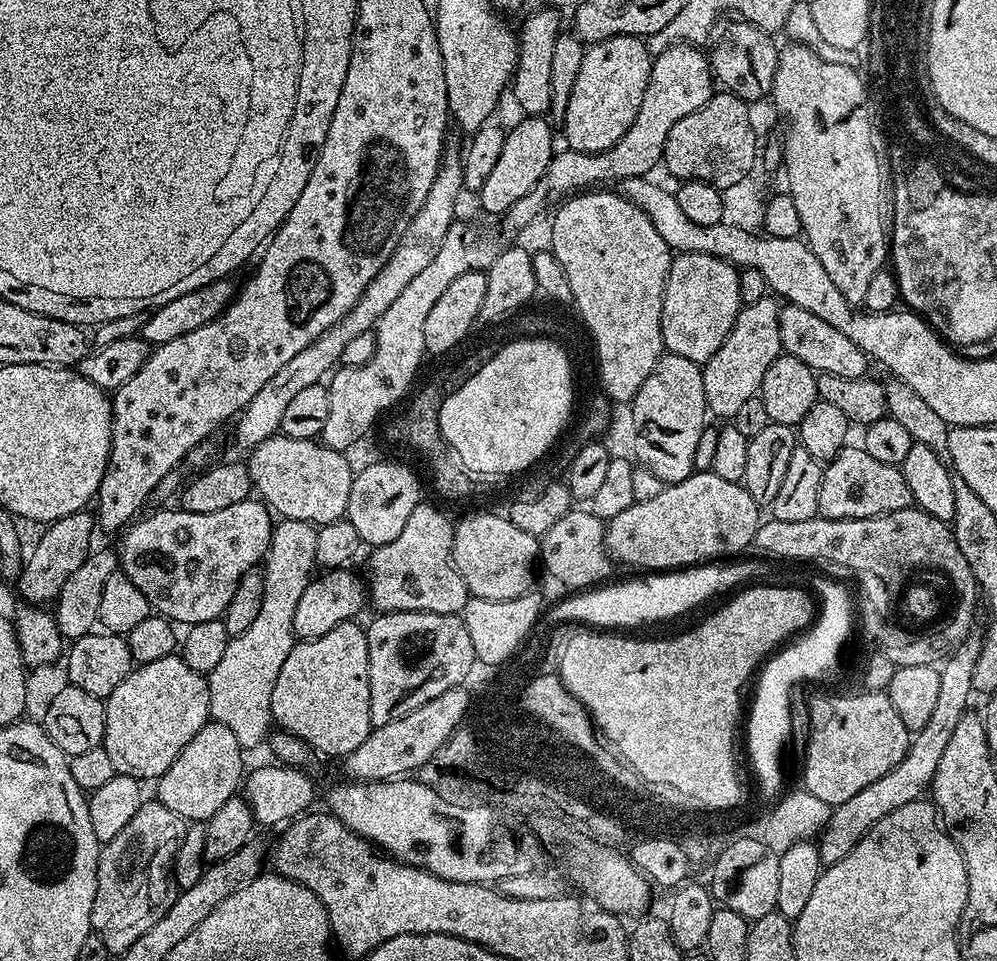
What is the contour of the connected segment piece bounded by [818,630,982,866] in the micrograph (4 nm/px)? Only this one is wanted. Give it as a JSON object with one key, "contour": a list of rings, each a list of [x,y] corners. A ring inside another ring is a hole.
{"contour":[[[972,630],[948,656],[943,657],[938,668],[940,685],[934,711],[930,713],[926,726],[922,726],[922,730],[918,730],[911,737],[902,762],[898,762],[898,766],[894,766],[894,770],[890,770],[878,782],[870,782],[870,786],[858,790],[854,798],[846,798],[846,802],[833,807],[829,821],[818,835],[821,865],[842,862],[842,858],[846,858],[846,854],[850,854],[850,850],[858,846],[860,839],[878,822],[882,822],[882,818],[886,818],[886,814],[894,814],[898,806],[906,806],[906,802],[914,802],[929,789],[932,778],[937,772],[938,761],[942,758],[950,737],[954,735],[954,730],[960,719],[964,717],[964,713],[969,711],[968,699],[973,699],[974,696],[972,691],[974,665],[978,662],[981,639],[981,633]]]}

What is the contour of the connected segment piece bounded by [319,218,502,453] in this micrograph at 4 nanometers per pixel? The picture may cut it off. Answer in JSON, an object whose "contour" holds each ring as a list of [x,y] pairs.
{"contour":[[[460,218],[453,220],[450,230],[446,230],[446,238],[442,238],[442,246],[438,249],[438,254],[434,254],[434,259],[403,288],[402,294],[398,294],[396,301],[387,308],[386,314],[382,314],[382,318],[374,329],[376,333],[376,353],[372,361],[361,368],[341,367],[331,373],[330,381],[332,380],[332,384],[327,385],[330,394],[330,418],[326,418],[326,426],[319,435],[319,439],[326,447],[347,453],[348,448],[354,447],[375,426],[376,419],[387,408],[394,407],[407,394],[408,387],[411,386],[416,372],[421,371],[422,365],[416,360],[416,352],[412,352],[412,360],[408,364],[404,364],[404,342],[412,340],[414,342],[412,348],[416,350],[416,328],[408,328],[408,332],[406,332],[406,324],[400,326],[400,320],[404,320],[412,326],[416,322],[416,314],[425,314],[424,310],[430,310],[430,306],[434,306],[434,302],[438,302],[438,298],[442,298],[446,286],[450,286],[450,282],[454,282],[454,278],[458,278],[458,274],[486,270],[494,262],[497,254],[502,251],[501,245],[496,245],[494,233],[483,232],[482,229],[475,228],[472,224],[463,224],[462,220]]]}

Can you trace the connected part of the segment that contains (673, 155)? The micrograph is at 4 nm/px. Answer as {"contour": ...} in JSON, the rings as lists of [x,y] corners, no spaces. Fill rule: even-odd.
{"contour":[[[727,90],[717,91],[694,114],[686,114],[686,118],[678,118],[666,138],[664,147],[663,167],[668,167],[668,172],[672,176],[677,176],[677,181],[701,180],[707,184],[723,190],[733,186],[734,183],[742,179],[745,174],[754,166],[758,157],[758,139],[756,138],[753,127],[750,126],[750,114],[748,113],[749,101],[738,98]]]}

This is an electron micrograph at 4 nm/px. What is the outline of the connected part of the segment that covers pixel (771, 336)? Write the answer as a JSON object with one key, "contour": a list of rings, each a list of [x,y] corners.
{"contour":[[[768,294],[758,298],[758,302],[744,304],[730,334],[726,334],[726,342],[718,346],[718,354],[711,356],[702,365],[704,397],[713,417],[716,415],[731,418],[738,414],[738,409],[751,396],[759,393],[766,370],[770,370],[770,366],[782,354],[778,330],[780,310],[781,305]]]}

